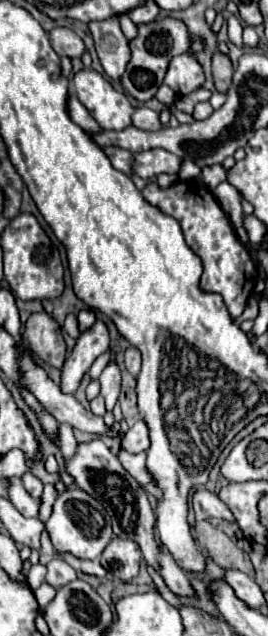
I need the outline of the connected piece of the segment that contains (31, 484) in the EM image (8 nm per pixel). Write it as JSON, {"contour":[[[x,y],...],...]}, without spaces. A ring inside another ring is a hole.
{"contour":[[[25,473],[21,479],[23,479],[23,485],[25,485],[27,493],[29,493],[33,499],[41,499],[41,493],[43,493],[43,483],[41,483],[37,477],[33,477],[31,473]]]}

